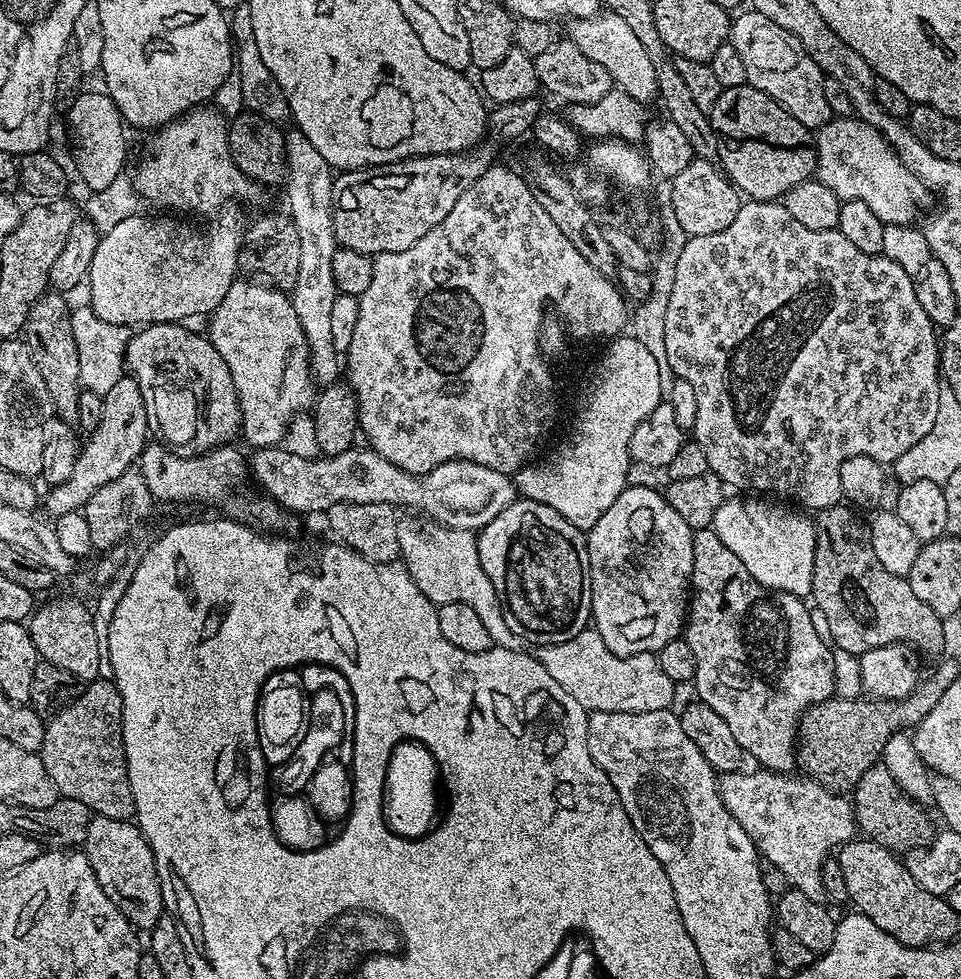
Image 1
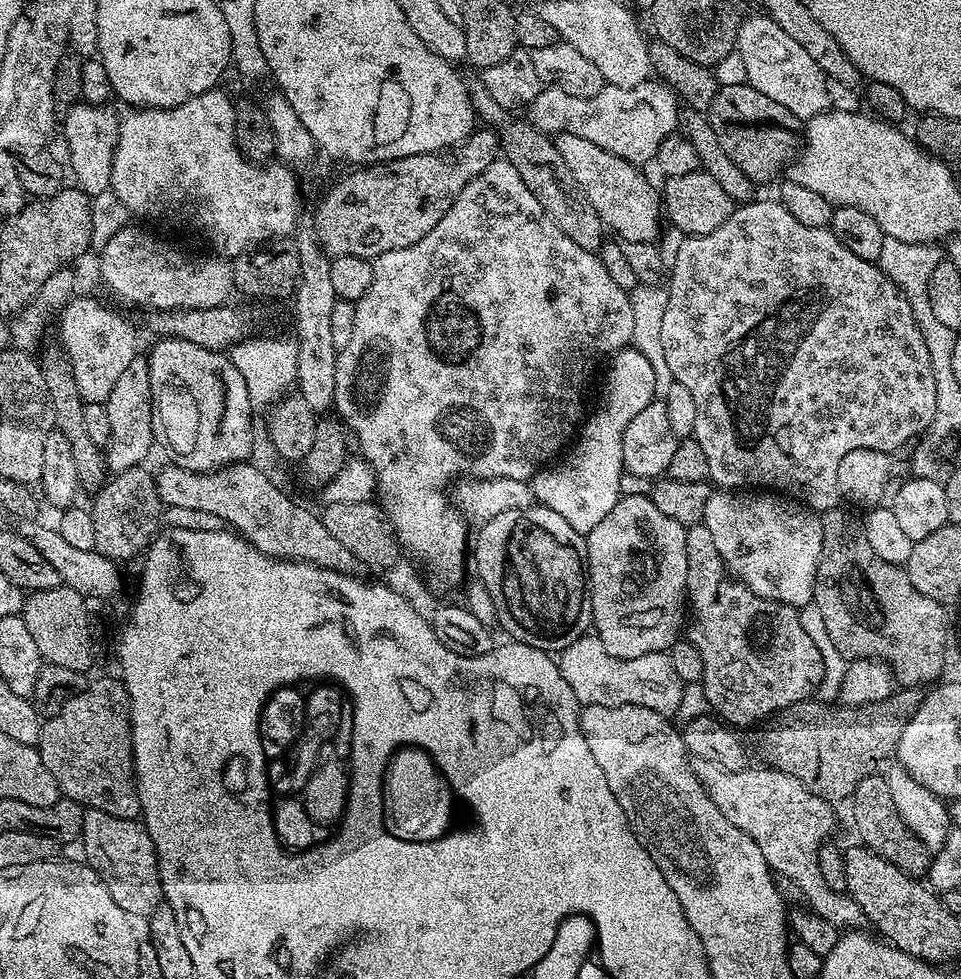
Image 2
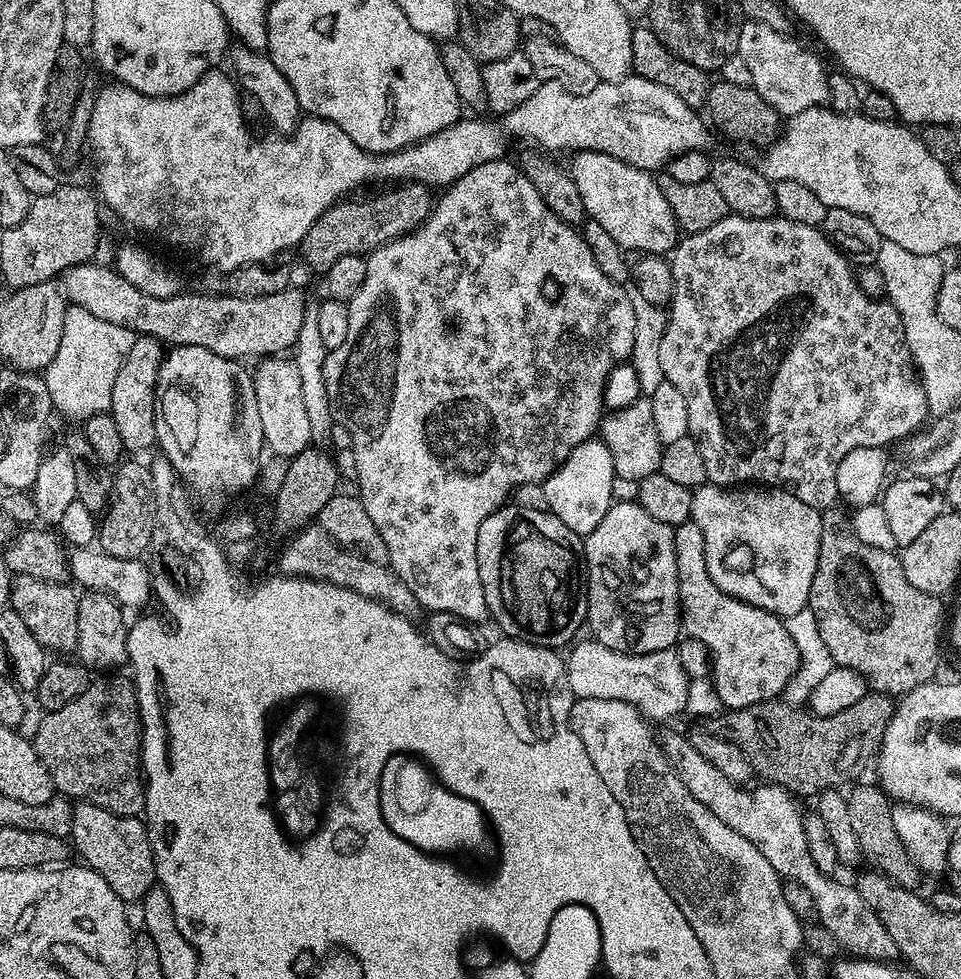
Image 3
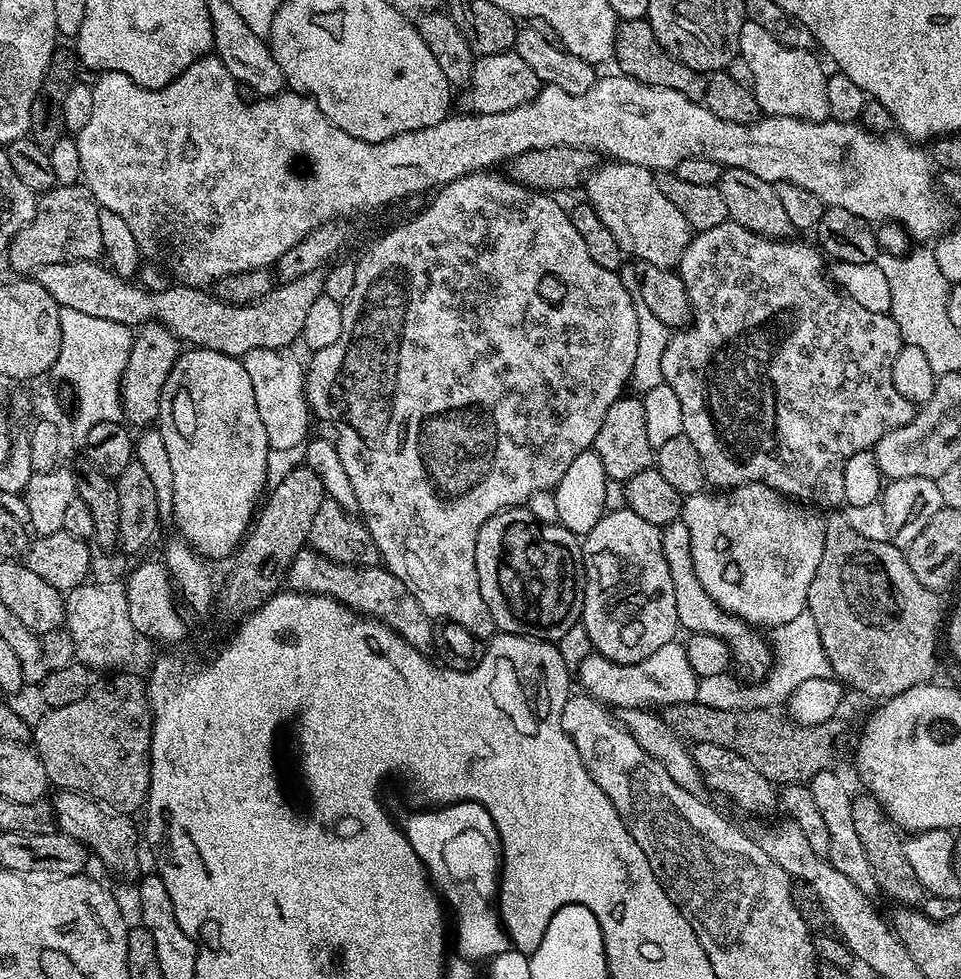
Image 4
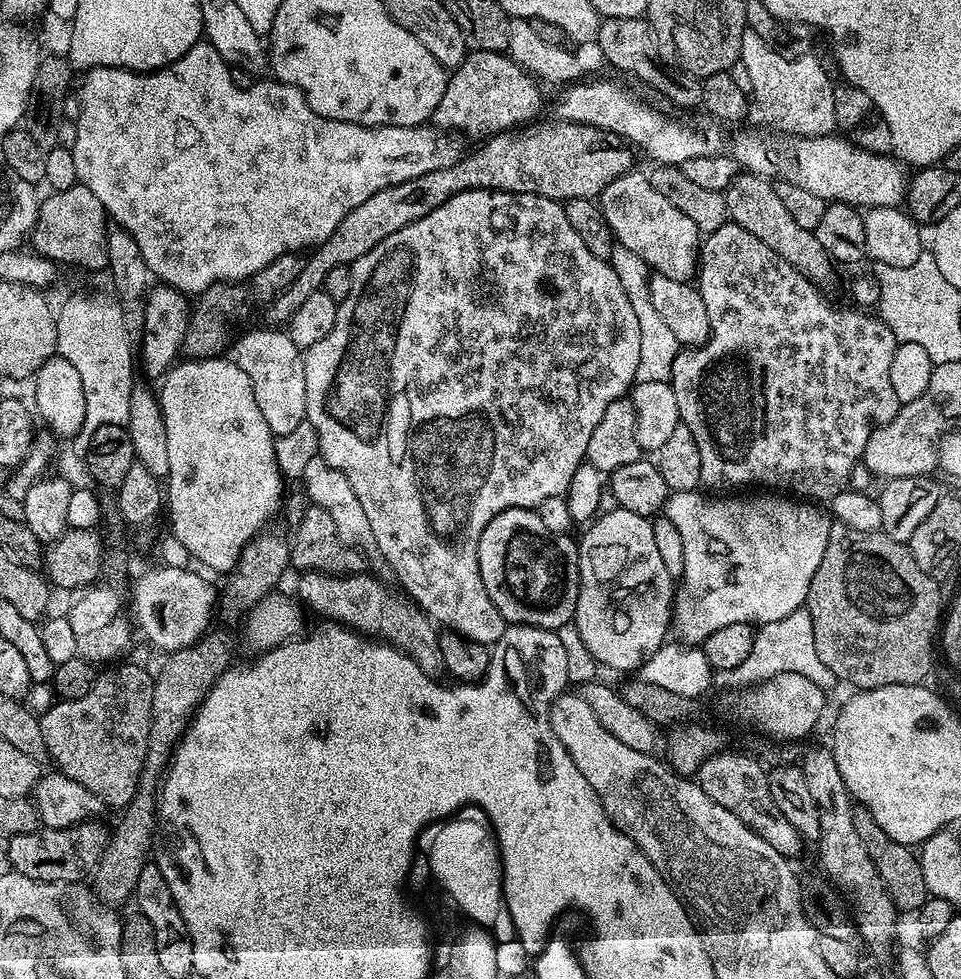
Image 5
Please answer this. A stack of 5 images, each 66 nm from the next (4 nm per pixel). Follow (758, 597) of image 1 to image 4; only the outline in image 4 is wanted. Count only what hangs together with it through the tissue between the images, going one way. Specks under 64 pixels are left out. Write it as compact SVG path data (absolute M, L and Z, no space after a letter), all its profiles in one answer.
M675 520L660 528L662 538L662 552L666 554L666 566L670 566L670 579L674 582L674 606L678 606L678 618L680 628L689 633L701 632L702 634L714 634L722 638L732 652L733 661L741 664L748 672L763 673L770 664L770 644L767 639L760 640L755 627L745 620L729 615L720 608L714 600L703 589L702 582L698 580L695 573L694 562L691 560L691 536L686 522Z

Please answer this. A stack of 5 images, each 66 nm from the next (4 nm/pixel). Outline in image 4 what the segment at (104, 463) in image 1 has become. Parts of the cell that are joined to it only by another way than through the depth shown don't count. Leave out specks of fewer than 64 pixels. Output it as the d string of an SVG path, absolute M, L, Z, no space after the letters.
M159 322L141 324L135 332L136 334L131 337L129 358L126 359L126 366L121 374L120 400L123 419L129 425L148 426L160 415L162 386L166 386L166 378L181 354L182 342L169 328Z

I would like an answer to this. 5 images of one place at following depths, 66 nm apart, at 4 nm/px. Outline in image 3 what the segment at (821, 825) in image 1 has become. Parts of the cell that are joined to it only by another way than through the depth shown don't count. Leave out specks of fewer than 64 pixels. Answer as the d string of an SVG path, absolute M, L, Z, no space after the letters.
M668 732L662 736L664 755L672 764L678 778L734 834L742 834L746 842L758 846L762 850L762 858L774 866L774 870L785 881L806 886L810 898L816 903L816 920L834 938L838 938L841 949L845 953L865 960L883 960L892 962L900 956L898 946L894 946L894 938L886 931L886 926L878 922L878 914L862 902L862 894L851 883L839 884L839 879L829 878L814 866L814 858L810 858L810 846L806 842L805 813L800 813L801 801L782 785L767 782L757 783L757 788L748 789L744 784L736 784L726 774L710 766L698 750L694 750L691 739L680 732Z

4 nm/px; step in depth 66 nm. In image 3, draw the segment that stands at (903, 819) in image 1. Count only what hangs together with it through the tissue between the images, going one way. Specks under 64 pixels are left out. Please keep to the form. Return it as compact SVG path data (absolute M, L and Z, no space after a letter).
M875 783L872 784L860 784L846 796L850 810L850 826L854 826L854 834L858 834L863 859L869 860L872 863L869 865L875 871L890 878L890 882L894 882L900 888L919 889L922 873L918 865L910 858L906 846L902 846L902 838L898 838L898 830L894 830L893 801L883 788Z

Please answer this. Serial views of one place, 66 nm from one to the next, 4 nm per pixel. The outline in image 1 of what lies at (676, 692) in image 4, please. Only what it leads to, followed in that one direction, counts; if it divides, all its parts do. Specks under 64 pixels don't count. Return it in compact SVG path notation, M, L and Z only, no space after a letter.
M589 626L574 638L557 644L545 644L539 649L538 659L550 678L574 697L578 706L593 712L649 712L662 710L672 703L675 684L666 678L662 666L658 666L655 655L650 652L633 656L615 656L602 642L595 627Z

